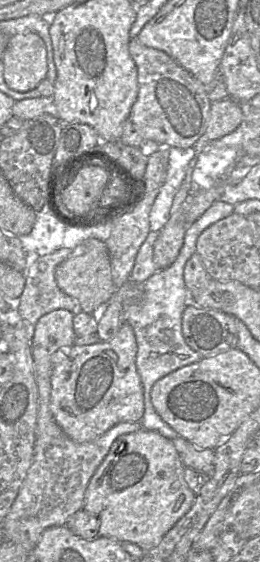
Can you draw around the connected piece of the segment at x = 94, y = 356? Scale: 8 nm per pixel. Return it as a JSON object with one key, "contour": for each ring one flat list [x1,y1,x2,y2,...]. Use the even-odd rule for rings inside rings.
{"contour":[[123,323,110,341,82,346,74,344,52,355,50,409,55,422,72,441,79,444,92,442,119,423,140,423,144,415,144,390,136,367,137,349,132,326]]}

